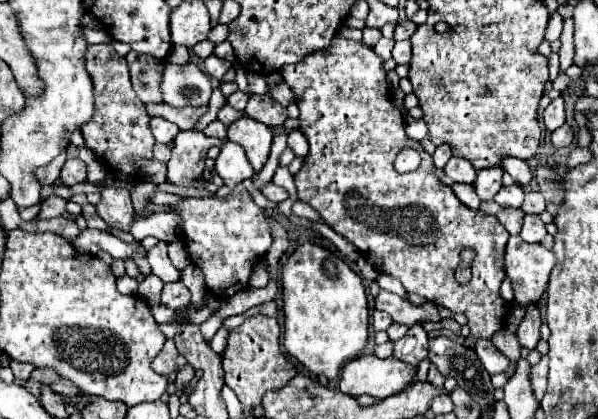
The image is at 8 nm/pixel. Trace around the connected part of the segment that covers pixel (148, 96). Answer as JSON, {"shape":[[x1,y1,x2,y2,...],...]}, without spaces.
{"shape":[[130,51,126,55,126,61,130,65,130,77,134,91,142,99,142,103,162,103,160,91,158,91,158,81,160,73,164,69,164,61,156,59,152,55,142,55,136,51]]}

